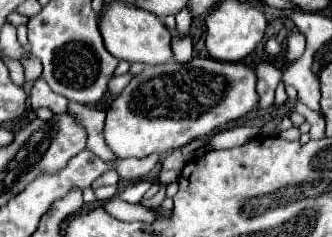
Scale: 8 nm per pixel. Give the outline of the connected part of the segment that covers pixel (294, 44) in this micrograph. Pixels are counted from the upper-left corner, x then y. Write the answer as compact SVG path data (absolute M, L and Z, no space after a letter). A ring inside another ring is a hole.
M284 19L284 23L286 23L286 27L292 27L292 29L294 29L294 33L292 33L292 35L288 37L288 41L286 41L284 59L286 59L286 63L294 63L294 61L300 59L300 55L304 53L304 49L306 49L306 39L304 39L302 33L298 33L298 29L296 29L288 19Z

